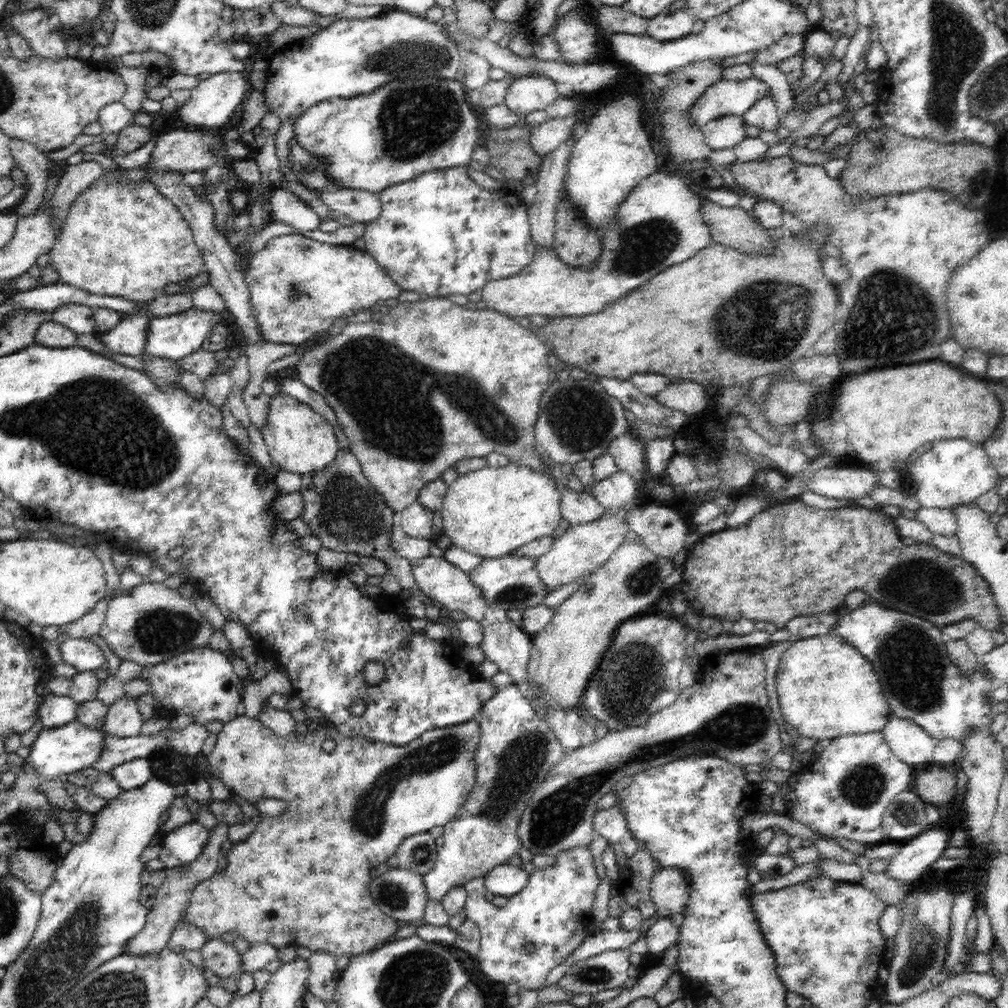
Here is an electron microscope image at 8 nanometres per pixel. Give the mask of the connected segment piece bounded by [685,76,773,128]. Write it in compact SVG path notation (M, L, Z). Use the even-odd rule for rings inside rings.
M754 76L741 81L720 79L718 82L712 84L712 86L709 86L706 92L702 93L691 104L685 116L687 116L687 120L691 124L703 128L706 122L710 122L714 118L728 116L728 114L732 116L743 116L748 109L754 106L756 101L764 97L772 97L773 99L773 94L771 94L771 90L769 90L769 86L766 83L758 80Z

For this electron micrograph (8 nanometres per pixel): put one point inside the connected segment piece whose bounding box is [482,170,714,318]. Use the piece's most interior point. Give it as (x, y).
(659, 224)

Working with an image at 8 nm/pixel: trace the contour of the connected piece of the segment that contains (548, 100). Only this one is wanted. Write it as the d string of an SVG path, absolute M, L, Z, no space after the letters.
M528 75L509 82L504 103L512 112L525 117L530 112L545 110L558 97L556 82L550 77Z

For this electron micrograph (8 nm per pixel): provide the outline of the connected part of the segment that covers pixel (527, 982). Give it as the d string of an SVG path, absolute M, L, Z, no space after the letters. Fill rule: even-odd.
M580 846L580 848L572 848L572 850L562 850L562 852L556 854L556 862L552 865L553 866L546 866L544 869L537 870L533 874L530 874L528 885L522 891L518 892L518 894L511 896L509 901L502 906L502 908L494 906L494 904L488 902L488 900L484 898L486 889L483 878L474 878L465 885L467 899L465 900L464 910L467 914L467 918L478 925L481 934L480 946L475 958L478 960L480 970L482 970L482 974L486 975L486 978L490 978L490 980L494 980L494 982L500 982L500 984L503 984L504 986L507 986L508 984L517 984L520 988L526 988L526 990L538 990L538 988L542 988L542 984L544 984L544 980L548 978L550 971L553 968L556 968L556 966L558 966L573 950L576 950L577 946L584 938L592 933L591 929L587 928L587 926L590 926L593 922L591 914L592 904L594 904L596 891L602 881L600 880L600 876L598 876L598 872L596 872L590 849L588 849L588 846Z

